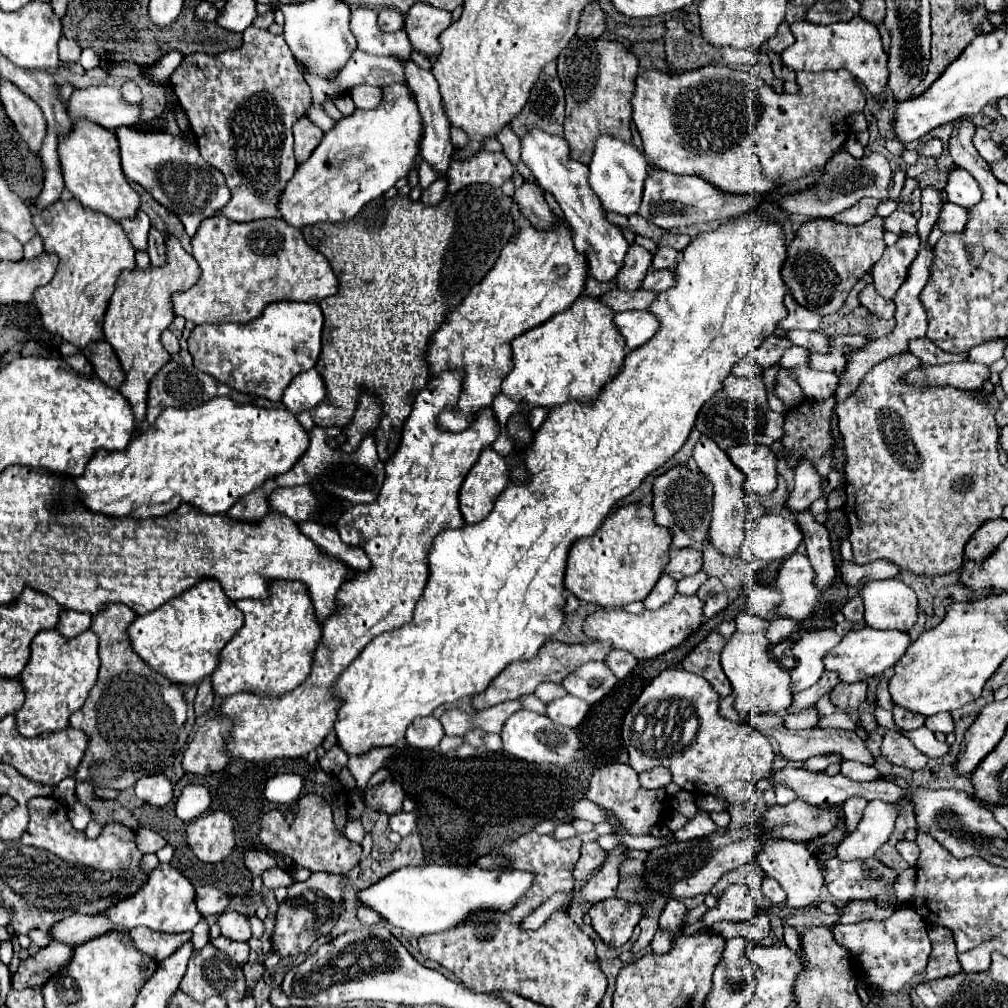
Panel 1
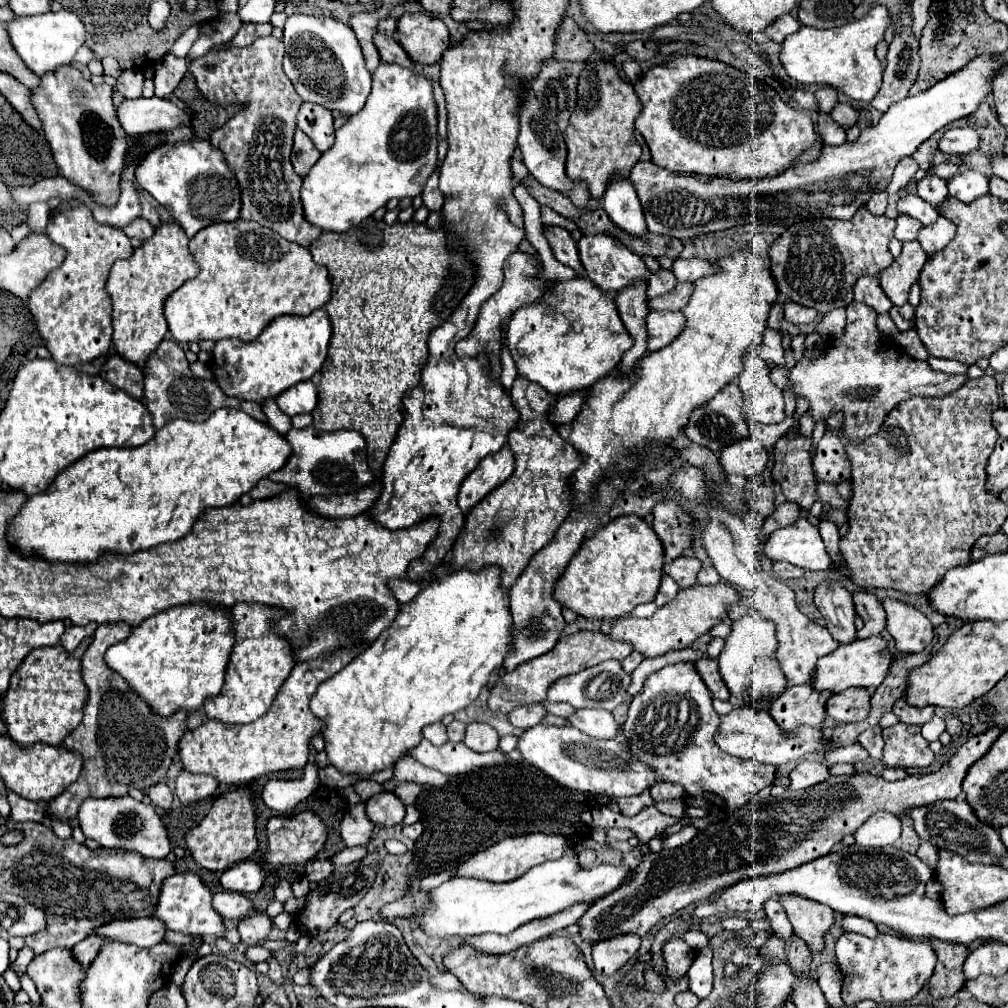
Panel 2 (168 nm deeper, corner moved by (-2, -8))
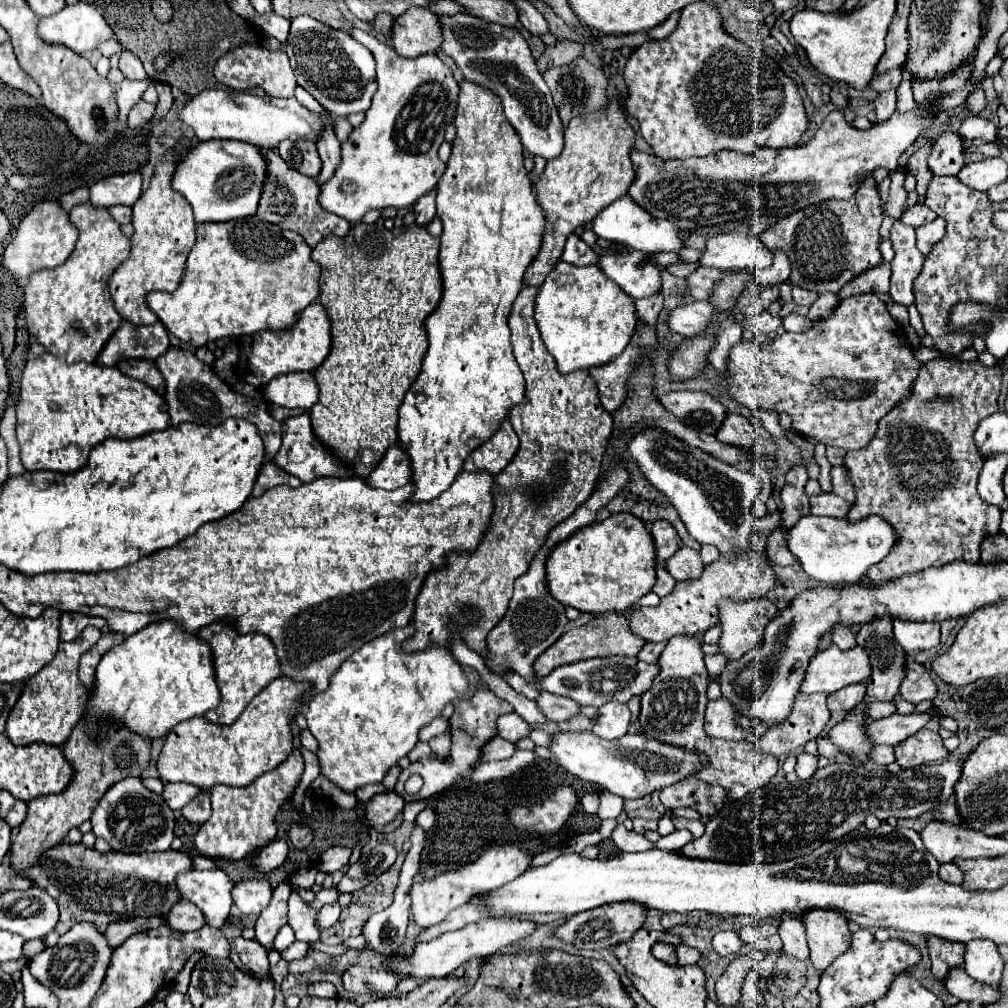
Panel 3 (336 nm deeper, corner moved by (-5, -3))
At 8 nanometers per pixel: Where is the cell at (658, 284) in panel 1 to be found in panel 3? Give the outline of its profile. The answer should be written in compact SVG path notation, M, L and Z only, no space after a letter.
M723 233L707 241L699 265L715 269L765 269L773 265L773 253L757 235Z

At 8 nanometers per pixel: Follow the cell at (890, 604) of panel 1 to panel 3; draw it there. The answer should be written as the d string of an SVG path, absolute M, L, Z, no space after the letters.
M893 619L893 633L905 651L923 651L939 645L939 623Z

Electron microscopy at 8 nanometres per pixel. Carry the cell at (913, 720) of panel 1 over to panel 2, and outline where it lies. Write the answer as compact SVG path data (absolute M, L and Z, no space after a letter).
M900 696L894 704L894 714L900 718L900 722L904 724L924 724L934 716L934 708L926 706L926 708L914 708L912 704L906 702L906 696Z

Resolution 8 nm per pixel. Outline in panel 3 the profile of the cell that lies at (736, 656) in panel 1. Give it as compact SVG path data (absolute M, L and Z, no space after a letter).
M765 597L745 603L723 599L719 609L719 623L723 627L719 649L727 661L741 659L747 651L759 647L767 623L777 615L777 607Z

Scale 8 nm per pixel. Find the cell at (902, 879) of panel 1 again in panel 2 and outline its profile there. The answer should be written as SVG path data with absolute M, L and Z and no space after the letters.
M846 932L836 942L836 960L842 972L842 1000L848 1006L856 1006L866 998L878 1004L908 1002L920 992L936 966L936 954L930 942L900 940L894 934L866 938L856 932Z

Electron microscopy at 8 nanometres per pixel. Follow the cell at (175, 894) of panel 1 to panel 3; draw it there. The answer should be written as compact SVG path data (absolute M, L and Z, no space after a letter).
M187 871L177 875L177 889L181 893L181 899L191 901L199 911L203 911L205 923L209 927L221 929L229 919L229 909L233 905L231 901L231 889L233 881L221 871Z

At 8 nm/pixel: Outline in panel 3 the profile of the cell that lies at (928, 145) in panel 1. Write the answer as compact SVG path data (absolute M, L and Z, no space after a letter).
M967 117L959 127L959 135L963 139L981 139L985 143L995 141L995 123L983 117Z

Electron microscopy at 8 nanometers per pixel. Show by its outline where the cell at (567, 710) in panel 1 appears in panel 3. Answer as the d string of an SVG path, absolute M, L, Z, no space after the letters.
M605 703L599 707L599 715L591 721L593 723L593 733L599 735L601 739L619 739L627 733L629 723L631 723L631 713L625 703Z

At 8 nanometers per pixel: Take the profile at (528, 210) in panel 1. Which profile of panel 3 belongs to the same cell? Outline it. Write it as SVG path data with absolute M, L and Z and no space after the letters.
M571 235L565 243L565 251L563 251L561 259L571 265L595 265L597 253L585 241L581 241L577 235Z

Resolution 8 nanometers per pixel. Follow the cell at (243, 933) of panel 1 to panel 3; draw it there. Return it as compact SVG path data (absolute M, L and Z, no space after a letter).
M281 883L271 897L271 903L259 913L259 919L255 923L255 939L269 947L277 935L277 931L287 923L287 899L289 899L289 887L287 883Z

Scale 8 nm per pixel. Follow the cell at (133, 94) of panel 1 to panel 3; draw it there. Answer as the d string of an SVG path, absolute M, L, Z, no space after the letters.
M129 51L121 53L121 57L119 57L119 69L125 75L125 79L131 79L131 81L143 81L143 79L149 77L147 71L145 71L145 67L143 67L143 63L141 63L141 59L135 57Z

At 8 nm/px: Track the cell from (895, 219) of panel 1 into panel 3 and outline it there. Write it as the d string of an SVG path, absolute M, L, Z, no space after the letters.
M915 203L907 211L903 211L903 215L899 217L901 223L907 223L907 225L911 225L915 229L929 223L929 221L933 221L933 219L937 219L937 215L925 203Z

